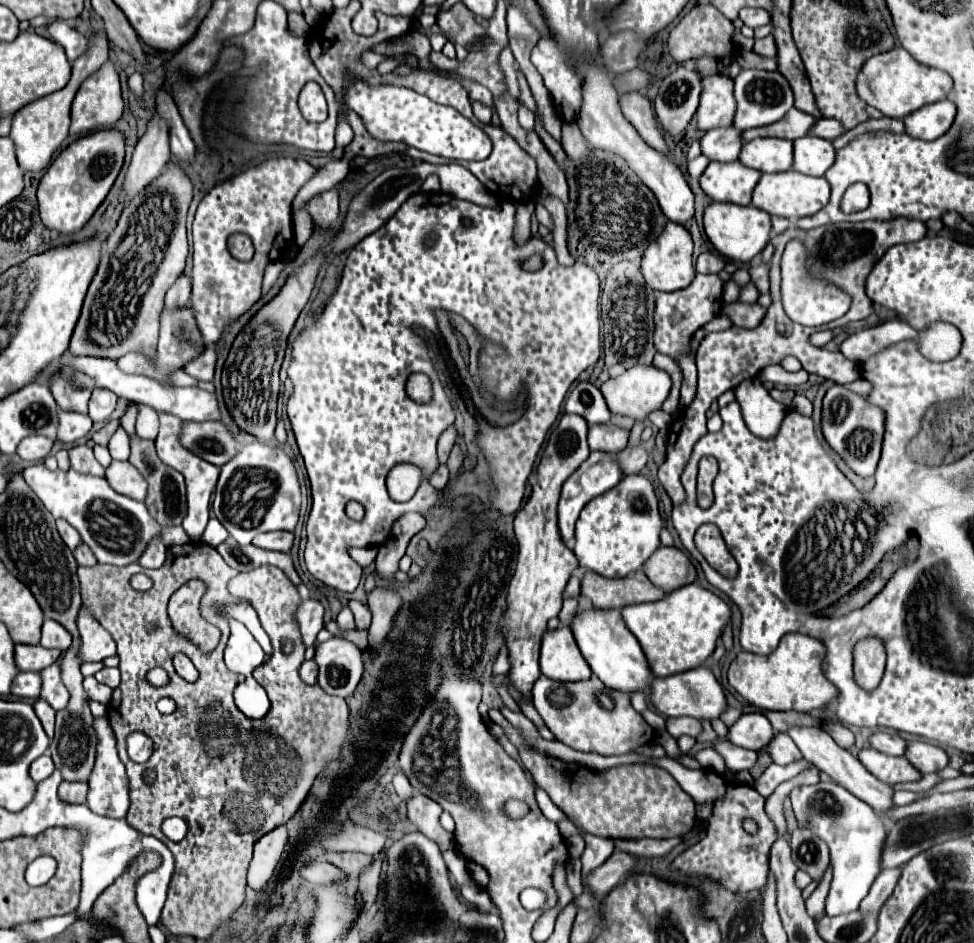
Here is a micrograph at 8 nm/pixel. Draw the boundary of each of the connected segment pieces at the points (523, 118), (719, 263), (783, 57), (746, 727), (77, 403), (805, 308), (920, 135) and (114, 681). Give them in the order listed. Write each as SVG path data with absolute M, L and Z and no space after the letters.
M519 105L519 125L525 129L525 131L533 131L535 129L535 115L533 111L529 111L527 107Z
M707 251L697 257L695 269L697 269L697 273L719 273L723 269L723 265L725 265L725 261L719 255Z
M787 31L783 35L779 35L779 39L777 39L777 69L779 69L779 73L783 73L783 77L789 81L789 85L793 89L795 107L813 115L813 117L821 117L819 109L813 101L811 85L803 71L799 51L793 43L793 37Z
M743 713L731 727L727 733L727 741L731 741L733 745L739 745L743 749L751 749L751 751L759 751L767 745L767 741L771 741L773 737L773 727L767 721L765 715L761 713Z
M63 371L49 383L49 387L63 411L87 413L87 401L91 397L91 391L95 389L95 383L75 371Z
M799 241L787 243L783 253L781 269L783 269L783 307L789 318L804 326L821 326L842 317L851 304L851 298L834 285L828 285L823 279L811 281L808 270L804 268L807 251Z
M947 99L931 105L923 105L923 109L917 109L915 113L907 115L903 119L905 133L915 139L933 141L947 133L955 119L955 105Z
M105 667L105 669L101 669L99 673L95 673L95 679L97 679L99 683L105 683L105 685L109 685L111 689L115 689L115 687L119 685L119 669L117 669L117 667L113 667L113 669Z

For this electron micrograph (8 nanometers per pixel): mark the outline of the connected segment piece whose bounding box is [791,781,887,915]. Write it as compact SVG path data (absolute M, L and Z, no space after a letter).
M821 781L817 785L793 789L791 805L797 821L829 847L833 879L825 901L827 915L841 915L859 909L859 903L867 897L875 877L881 871L881 853L887 839L887 827L867 803L859 801L835 781Z

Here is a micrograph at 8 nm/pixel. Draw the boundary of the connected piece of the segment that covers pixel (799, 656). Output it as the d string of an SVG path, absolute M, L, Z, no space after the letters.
M791 633L785 635L779 647L771 655L753 655L741 651L729 665L727 681L729 685L751 705L769 711L801 711L809 713L813 709L823 709L831 699L837 697L835 687L821 671L823 645L813 637Z

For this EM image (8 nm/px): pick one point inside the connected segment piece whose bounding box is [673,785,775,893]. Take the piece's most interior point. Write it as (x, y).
(739, 861)

